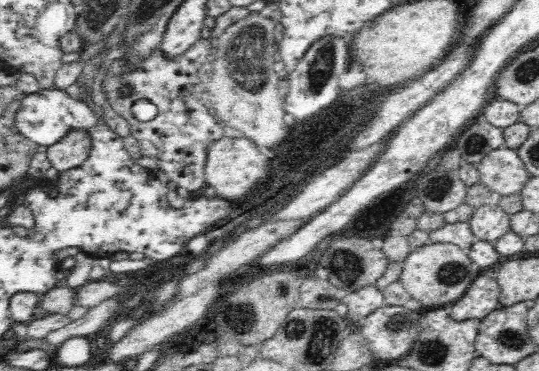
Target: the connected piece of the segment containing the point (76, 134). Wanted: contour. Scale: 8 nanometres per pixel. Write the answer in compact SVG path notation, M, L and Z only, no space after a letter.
M71 131L58 143L47 147L47 158L59 172L64 172L81 166L89 156L92 141L85 131Z

